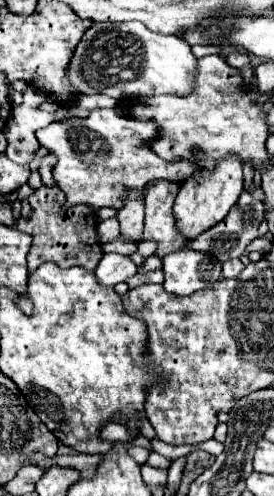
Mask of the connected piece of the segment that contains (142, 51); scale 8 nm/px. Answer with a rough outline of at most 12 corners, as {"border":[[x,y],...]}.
{"border":[[93,22],[77,94],[187,94],[197,58],[139,22]]}

